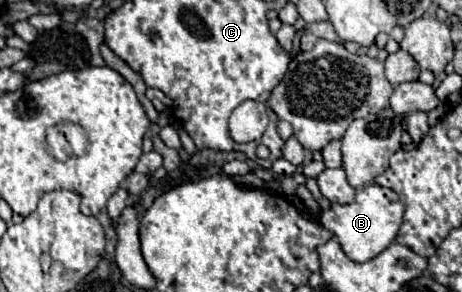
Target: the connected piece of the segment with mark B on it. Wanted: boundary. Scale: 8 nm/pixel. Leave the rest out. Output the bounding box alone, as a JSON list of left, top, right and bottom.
[317,185,405,263]

